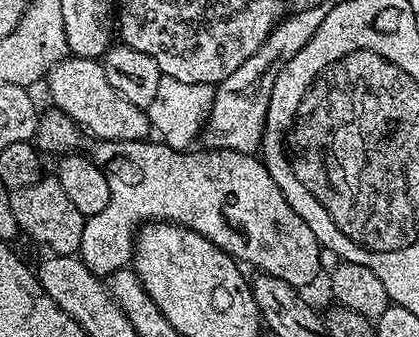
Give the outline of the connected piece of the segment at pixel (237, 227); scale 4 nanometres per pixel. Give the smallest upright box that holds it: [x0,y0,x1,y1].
[77,140,323,288]

